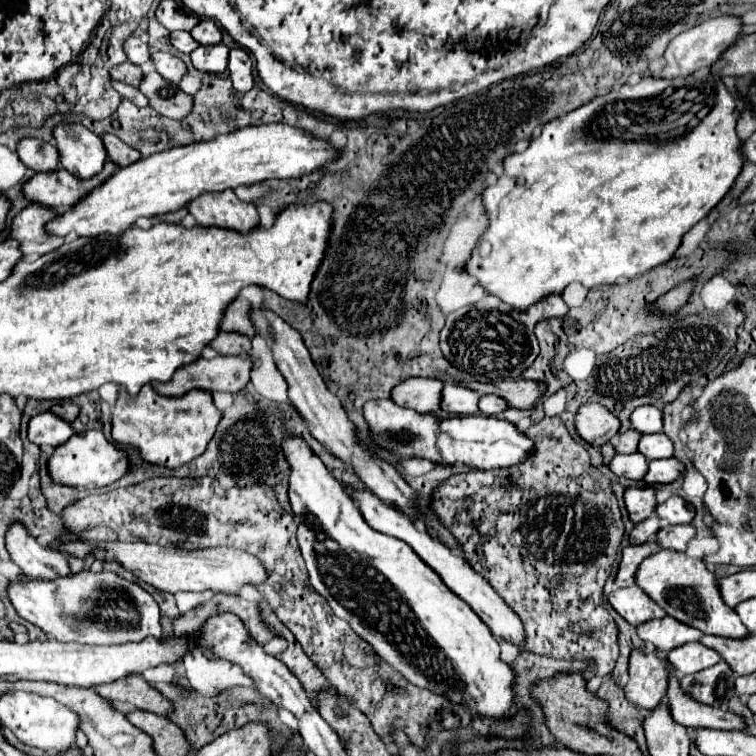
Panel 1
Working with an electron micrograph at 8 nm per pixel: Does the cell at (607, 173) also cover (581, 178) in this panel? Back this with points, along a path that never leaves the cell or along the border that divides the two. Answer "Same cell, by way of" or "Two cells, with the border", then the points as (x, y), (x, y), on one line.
Same cell, by way of (585, 181)

